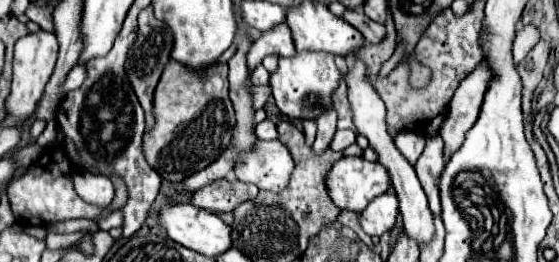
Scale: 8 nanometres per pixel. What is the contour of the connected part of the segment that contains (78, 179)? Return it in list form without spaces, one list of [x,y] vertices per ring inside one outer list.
[[[79,170],[75,174],[75,190],[81,194],[81,198],[85,198],[85,202],[93,202],[93,204],[101,204],[101,206],[111,204],[113,196],[115,196],[115,188],[109,178],[89,174],[83,170]]]

